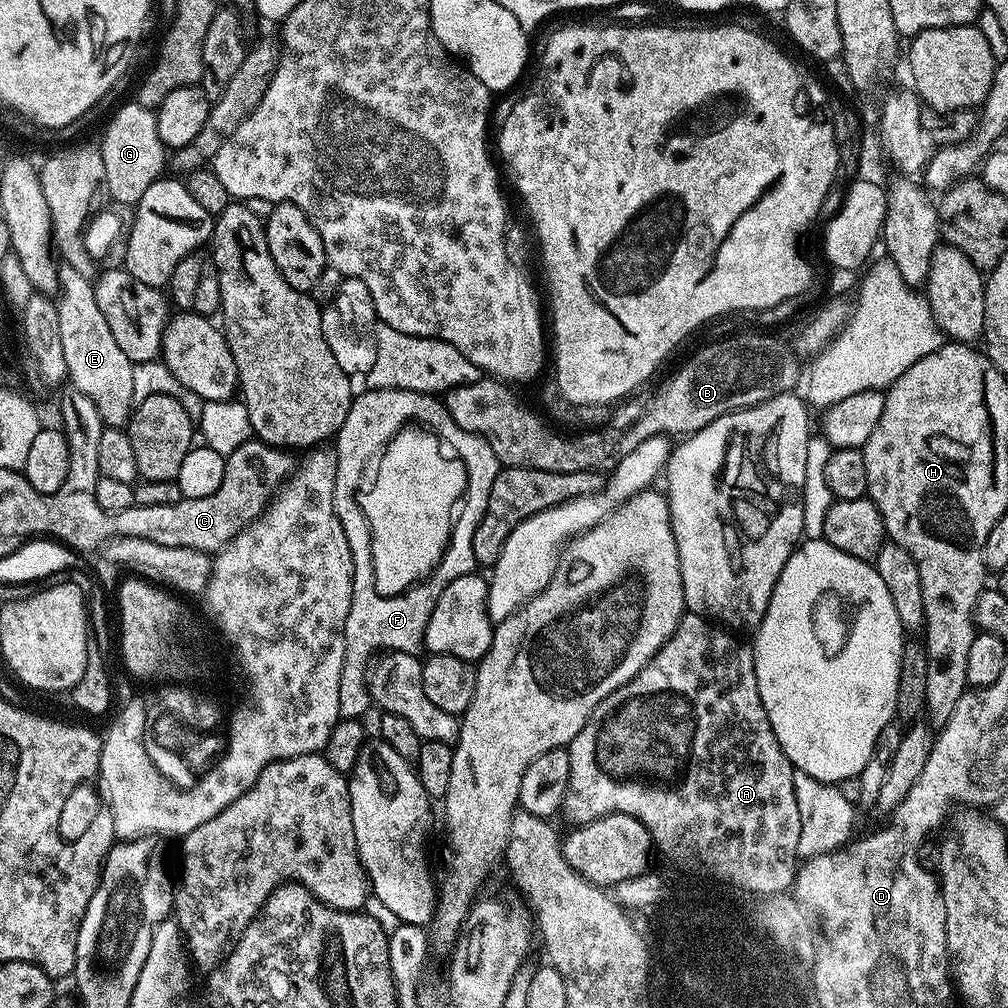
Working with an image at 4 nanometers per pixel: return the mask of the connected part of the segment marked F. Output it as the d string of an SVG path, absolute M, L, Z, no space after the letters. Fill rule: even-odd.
M365 389L366 392L357 393L345 409L343 418L339 421L340 433L336 436L334 451L338 458L338 478L336 491L342 501L336 505L336 517L342 522L342 530L346 534L346 542L350 542L352 551L352 601L346 614L344 623L344 647L346 659L344 662L345 673L352 674L360 668L360 652L368 652L371 648L384 648L380 650L416 650L424 642L424 631L430 622L430 614L446 586L454 582L454 578L473 575L478 565L474 554L474 534L476 533L476 516L468 516L468 524L462 524L453 518L450 522L450 544L444 547L435 565L417 578L413 583L408 583L396 593L383 594L376 584L374 567L376 559L374 553L374 534L364 519L363 508L357 500L358 490L347 486L348 472L356 471L362 464L364 453L372 453L379 458L385 458L393 436L401 429L405 422L412 416L408 406L416 399L416 412L421 423L430 429L446 445L447 451L460 460L465 466L468 484L460 501L455 507L455 515L472 508L472 512L480 512L480 504L484 504L484 492L490 492L498 471L497 461L494 459L487 442L476 432L462 430L452 420L452 414L443 403L440 404L435 395L417 395L409 389ZM364 428L372 428L364 436Z

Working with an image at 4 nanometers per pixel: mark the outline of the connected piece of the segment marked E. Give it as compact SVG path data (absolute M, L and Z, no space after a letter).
M65 265L59 273L60 299L62 298L62 300L56 309L69 381L71 384L73 383L75 391L83 393L85 399L93 404L105 427L123 427L131 415L134 404L132 392L133 361L114 340L106 318L103 317L98 308L93 283L68 265Z

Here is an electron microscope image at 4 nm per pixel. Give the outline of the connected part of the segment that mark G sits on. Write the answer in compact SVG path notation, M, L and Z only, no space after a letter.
M135 102L122 105L109 118L108 125L104 128L104 137L98 141L98 147L102 154L102 162L104 163L106 192L109 192L120 204L136 205L142 198L142 194L146 194L146 190L150 190L150 186L154 181L161 179L165 175L164 164L166 168L166 156L164 160L164 155L166 155L166 149L162 138L158 134L156 114L153 109L144 108L141 104Z

